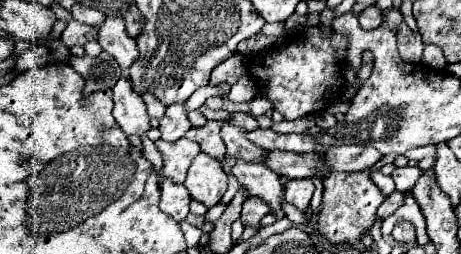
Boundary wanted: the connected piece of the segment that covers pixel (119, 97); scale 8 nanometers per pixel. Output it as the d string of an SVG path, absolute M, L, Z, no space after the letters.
M126 77L114 87L114 119L126 135L144 135L150 129L146 105Z

